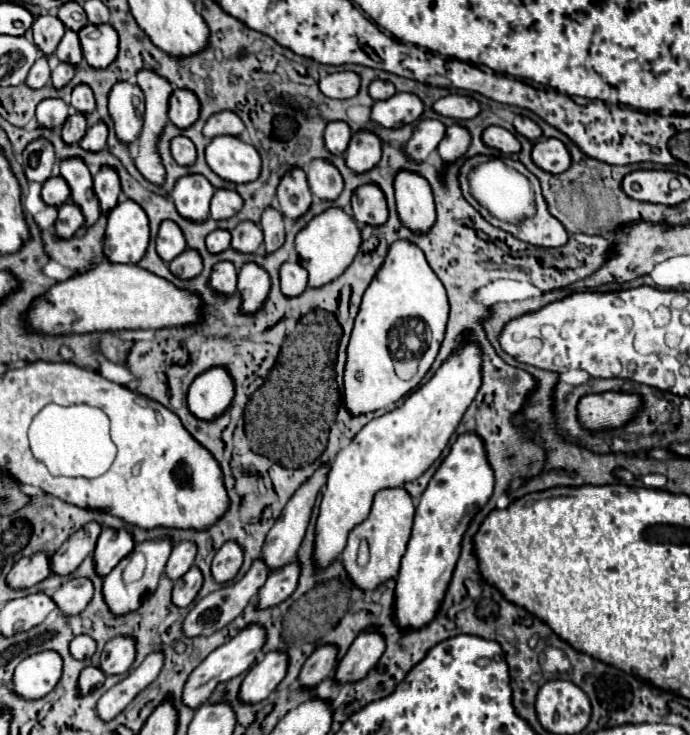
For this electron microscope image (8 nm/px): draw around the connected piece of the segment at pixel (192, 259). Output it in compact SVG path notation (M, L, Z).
M186 249L176 259L170 261L170 271L180 279L192 279L202 271L202 259L196 249Z

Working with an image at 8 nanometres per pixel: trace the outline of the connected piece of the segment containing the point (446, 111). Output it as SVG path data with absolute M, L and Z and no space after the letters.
M446 95L434 103L434 111L444 117L472 119L480 113L480 105L476 99L466 95Z

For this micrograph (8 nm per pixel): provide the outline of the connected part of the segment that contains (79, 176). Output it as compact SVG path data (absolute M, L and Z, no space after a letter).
M64 159L60 161L60 171L70 185L72 191L70 199L76 205L80 205L86 217L86 227L90 227L92 223L96 223L102 211L100 211L100 201L92 191L92 175L88 171L88 165L84 163L84 159Z

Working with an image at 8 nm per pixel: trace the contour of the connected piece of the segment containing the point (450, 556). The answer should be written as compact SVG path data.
M474 433L460 435L450 455L442 461L440 469L430 479L426 491L422 493L410 541L402 557L400 573L396 577L396 623L402 631L414 631L430 623L444 599L448 583L452 579L454 565L460 557L460 541L468 529L474 513L490 499L494 491L494 473L486 461L486 451L482 439Z

